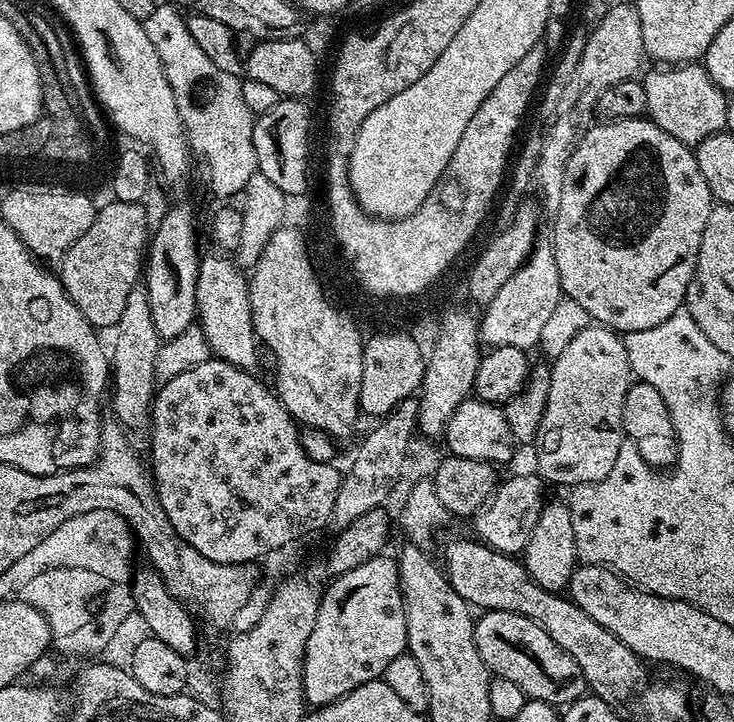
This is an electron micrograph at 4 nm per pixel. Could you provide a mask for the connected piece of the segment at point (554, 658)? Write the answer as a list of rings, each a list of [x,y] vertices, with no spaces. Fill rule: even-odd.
[[[484,614],[481,616],[484,617],[481,620],[479,617],[473,630],[474,642],[480,649],[482,662],[488,665],[489,673],[506,678],[517,686],[522,686],[522,690],[528,697],[553,706],[570,705],[585,695],[586,685],[582,666],[578,666],[578,662],[574,658],[570,658],[570,654],[566,654],[566,650],[562,650],[562,646],[558,646],[558,642],[554,642],[554,638],[550,638],[550,634],[546,634],[542,630],[542,626],[531,623],[524,616],[511,614]]]

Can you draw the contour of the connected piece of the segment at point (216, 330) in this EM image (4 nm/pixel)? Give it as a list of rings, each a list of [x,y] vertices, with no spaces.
[[[224,254],[205,255],[200,261],[196,283],[198,327],[206,334],[208,345],[219,359],[239,368],[255,369],[258,341],[248,293],[249,277],[237,267],[235,259]]]

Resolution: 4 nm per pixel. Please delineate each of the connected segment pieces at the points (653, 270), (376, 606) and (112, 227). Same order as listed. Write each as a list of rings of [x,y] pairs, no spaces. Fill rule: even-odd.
[[[641,118],[593,123],[572,149],[570,162],[566,162],[566,178],[562,182],[562,202],[558,202],[558,210],[554,213],[553,220],[556,221],[552,224],[550,243],[554,250],[554,258],[558,262],[561,293],[567,299],[578,302],[578,306],[582,306],[582,310],[586,310],[586,314],[597,325],[611,328],[621,334],[650,330],[658,326],[658,322],[666,322],[666,318],[681,311],[685,303],[688,287],[698,262],[702,230],[706,230],[706,218],[710,218],[713,203],[710,186],[706,186],[702,170],[698,170],[695,151],[689,145],[678,142],[678,138],[670,138],[670,134],[666,134],[666,130],[659,128],[653,120]]]
[[[388,554],[370,558],[354,570],[346,570],[331,581],[333,584],[323,589],[318,618],[314,630],[310,630],[310,642],[306,642],[304,655],[304,698],[309,705],[323,706],[350,694],[358,686],[371,680],[379,680],[386,666],[394,658],[405,655],[407,642],[407,622],[404,613],[404,597],[400,593],[399,566]]]
[[[115,198],[109,201],[109,204],[101,203],[97,207],[90,230],[86,230],[86,234],[82,234],[82,238],[70,246],[58,264],[60,283],[66,294],[97,330],[111,329],[119,322],[130,290],[136,280],[141,279],[146,249],[150,243],[143,206]]]

